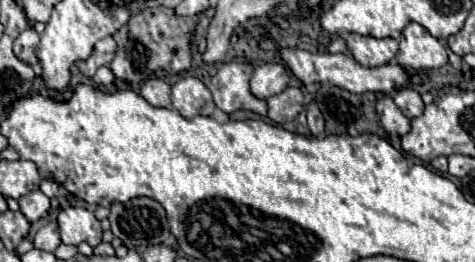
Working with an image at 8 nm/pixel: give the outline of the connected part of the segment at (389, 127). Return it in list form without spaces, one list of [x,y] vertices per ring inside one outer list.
[[[390,97],[378,99],[376,113],[378,113],[378,117],[380,117],[382,127],[384,127],[388,133],[396,133],[396,135],[402,137],[402,135],[406,135],[406,133],[410,131],[410,119],[400,113],[400,109],[394,105],[394,101],[392,101]]]

